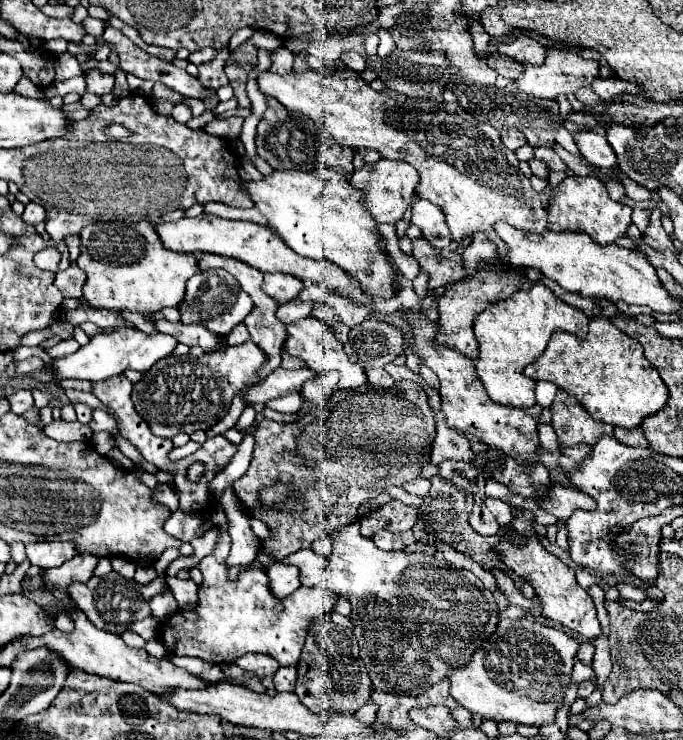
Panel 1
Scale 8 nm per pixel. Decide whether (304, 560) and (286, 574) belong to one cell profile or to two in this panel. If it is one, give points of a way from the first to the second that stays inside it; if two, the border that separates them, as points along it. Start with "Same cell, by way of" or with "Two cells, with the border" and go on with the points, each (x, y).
Two cells, with the border (278, 562), (281, 564), (293, 565), (294, 567), (297, 567), (299, 569), (299, 580), (301, 583)

